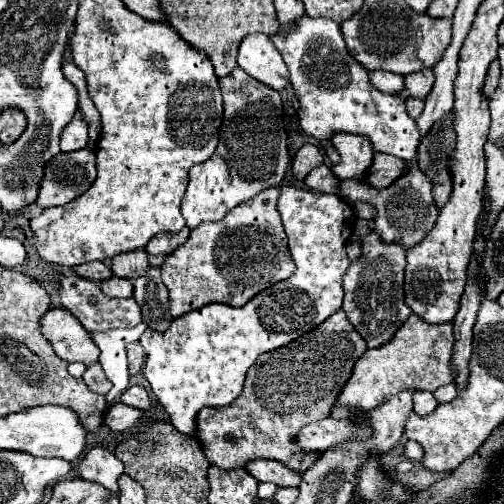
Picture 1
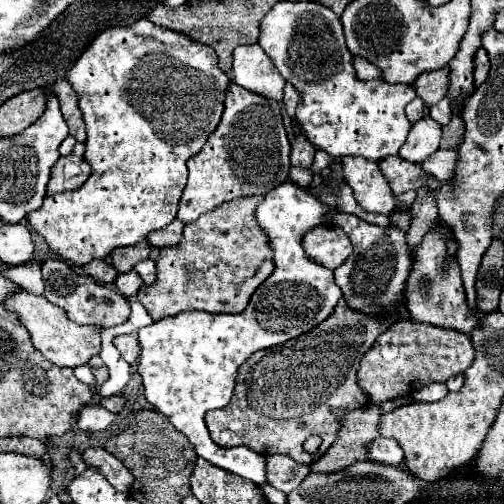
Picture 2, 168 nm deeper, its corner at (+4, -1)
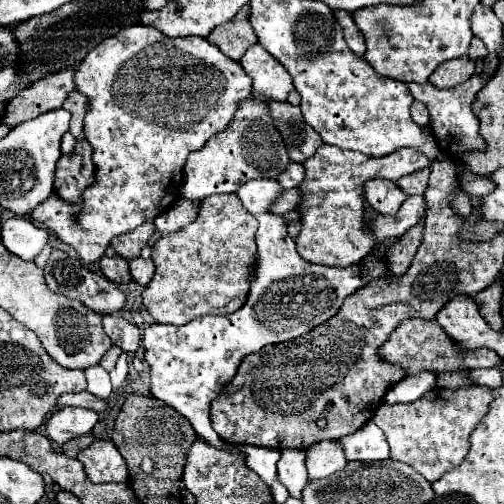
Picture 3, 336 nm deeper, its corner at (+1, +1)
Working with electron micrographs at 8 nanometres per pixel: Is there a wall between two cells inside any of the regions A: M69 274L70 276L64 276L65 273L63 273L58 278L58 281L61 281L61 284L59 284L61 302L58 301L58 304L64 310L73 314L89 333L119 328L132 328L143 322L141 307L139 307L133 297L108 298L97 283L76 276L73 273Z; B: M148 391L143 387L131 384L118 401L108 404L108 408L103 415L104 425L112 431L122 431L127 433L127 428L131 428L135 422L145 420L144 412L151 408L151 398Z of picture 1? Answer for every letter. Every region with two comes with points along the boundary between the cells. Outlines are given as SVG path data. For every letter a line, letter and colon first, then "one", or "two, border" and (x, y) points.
A: one
B: two, border (118, 400), (131, 406), (144, 411)

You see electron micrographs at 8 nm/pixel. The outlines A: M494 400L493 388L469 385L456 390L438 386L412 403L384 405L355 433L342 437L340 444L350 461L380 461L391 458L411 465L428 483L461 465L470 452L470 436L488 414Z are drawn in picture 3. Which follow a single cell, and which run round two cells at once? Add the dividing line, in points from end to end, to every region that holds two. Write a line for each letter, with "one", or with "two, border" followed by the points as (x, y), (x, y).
A: two, border (371, 419), (385, 436), (391, 457)

